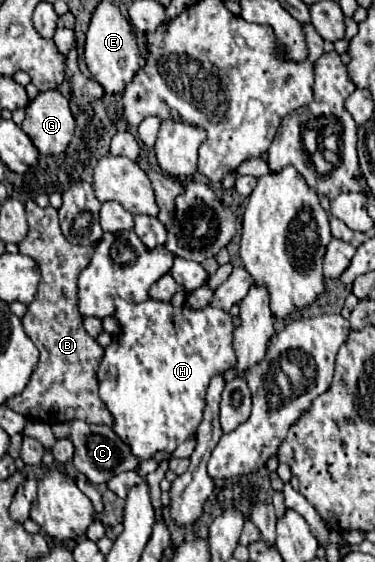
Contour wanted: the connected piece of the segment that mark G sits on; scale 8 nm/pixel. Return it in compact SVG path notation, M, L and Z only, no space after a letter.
M60 90L40 92L26 106L26 118L20 126L42 156L62 154L74 136L74 116L68 98Z

